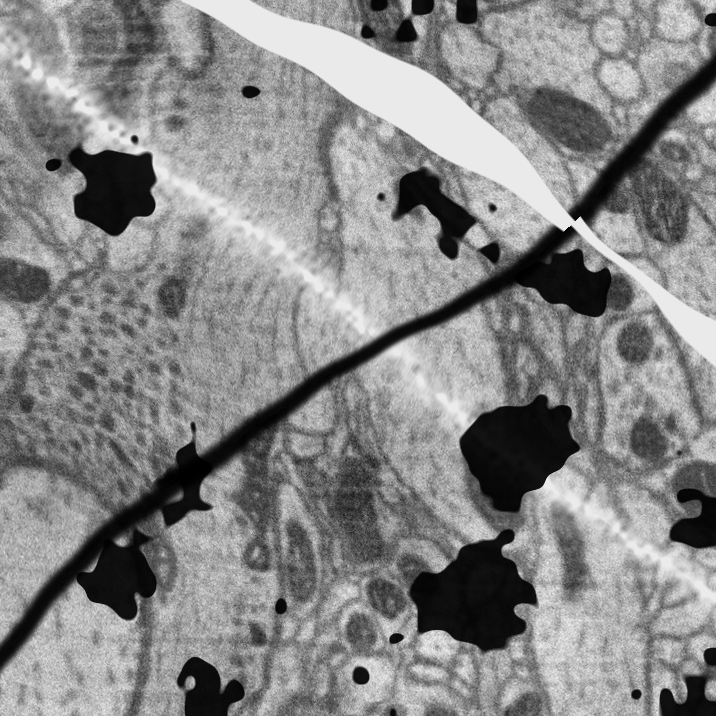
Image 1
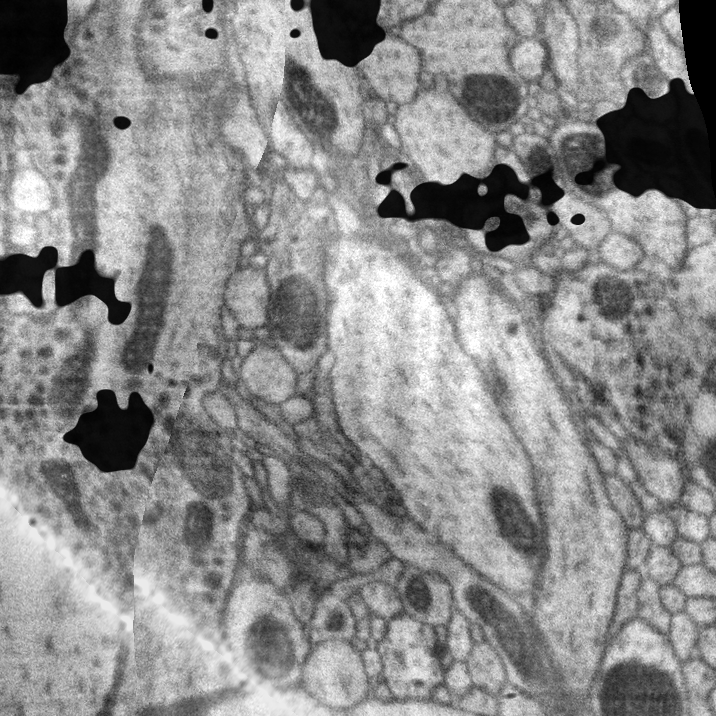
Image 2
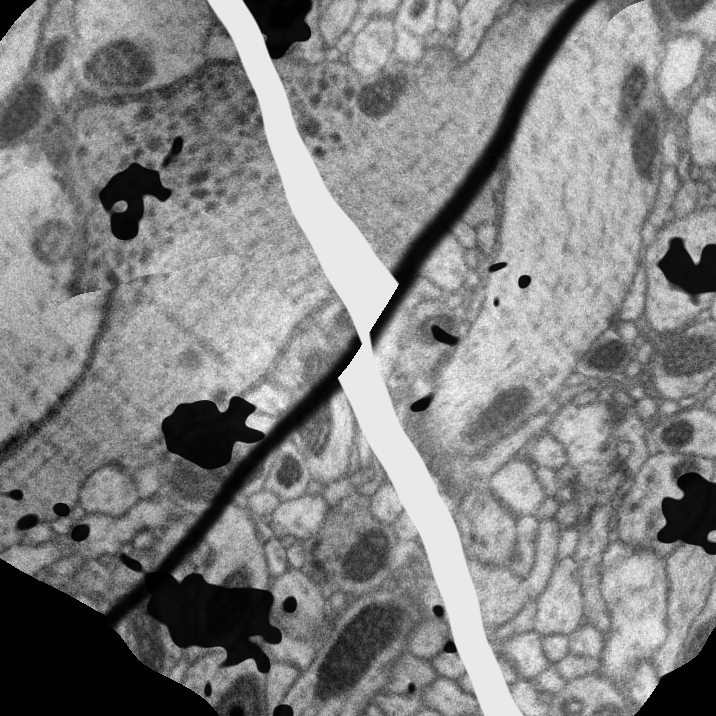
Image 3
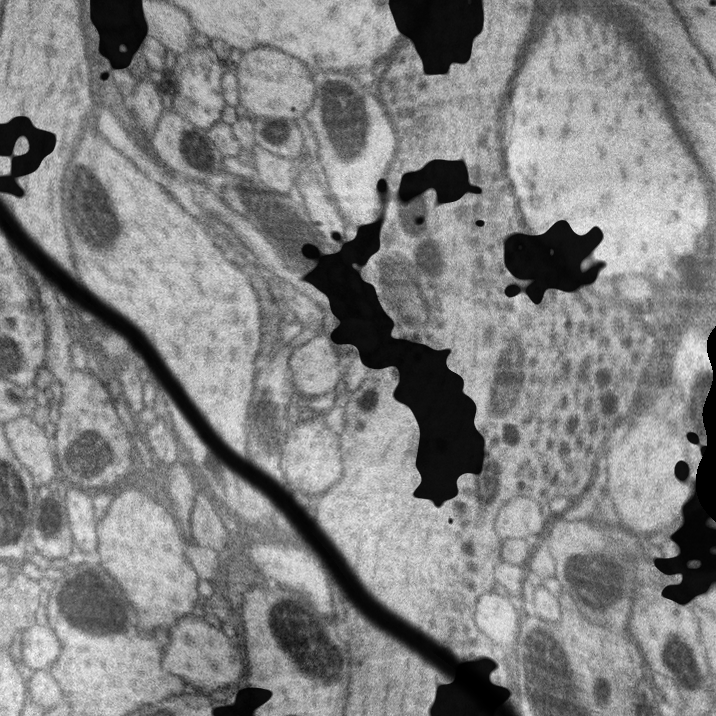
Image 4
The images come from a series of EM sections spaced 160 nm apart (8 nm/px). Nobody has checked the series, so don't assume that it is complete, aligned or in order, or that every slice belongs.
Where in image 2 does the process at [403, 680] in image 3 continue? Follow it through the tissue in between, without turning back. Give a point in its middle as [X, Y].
[694, 582]

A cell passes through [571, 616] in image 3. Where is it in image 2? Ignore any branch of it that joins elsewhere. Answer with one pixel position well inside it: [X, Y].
[664, 479]

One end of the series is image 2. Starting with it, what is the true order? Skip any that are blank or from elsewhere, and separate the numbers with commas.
2, 4, 1, 3

